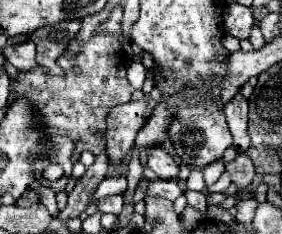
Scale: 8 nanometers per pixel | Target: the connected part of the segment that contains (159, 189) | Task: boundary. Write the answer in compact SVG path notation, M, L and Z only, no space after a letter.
M154 180L148 184L146 194L148 196L162 196L162 198L168 198L174 202L180 194L184 194L184 190L180 188L180 184L176 180Z

